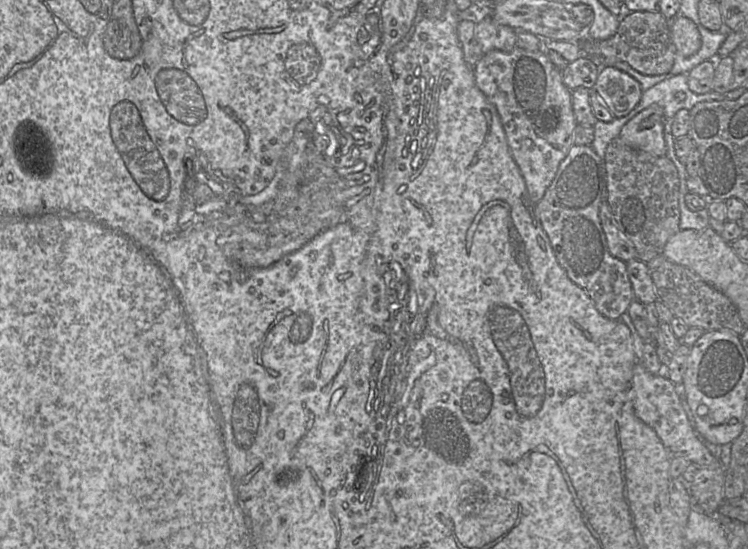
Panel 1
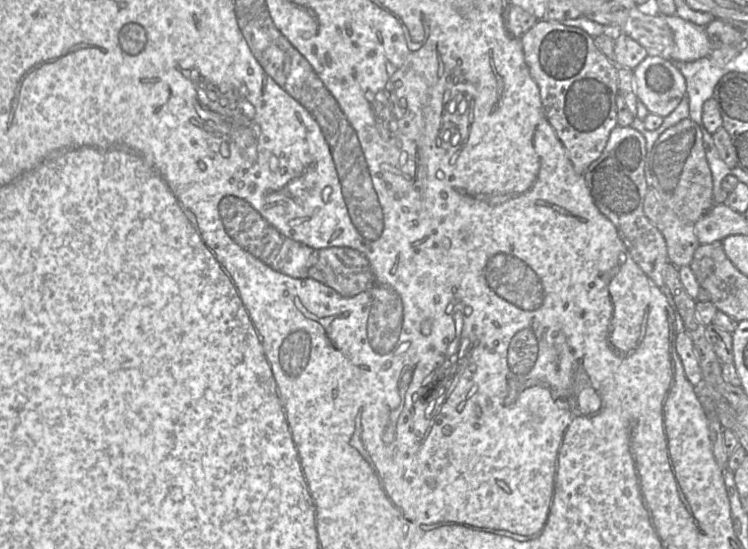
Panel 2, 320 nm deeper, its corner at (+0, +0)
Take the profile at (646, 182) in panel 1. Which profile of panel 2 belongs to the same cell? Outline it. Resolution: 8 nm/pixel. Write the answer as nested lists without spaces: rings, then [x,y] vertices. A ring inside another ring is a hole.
[[[685,118],[667,128],[646,156],[645,176],[648,191],[644,200],[644,213],[663,234],[669,262],[676,267],[691,263],[701,244],[695,234],[695,223],[714,205],[713,178],[703,138],[703,127]]]

